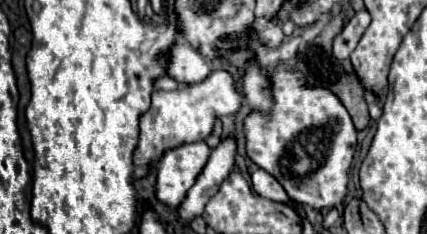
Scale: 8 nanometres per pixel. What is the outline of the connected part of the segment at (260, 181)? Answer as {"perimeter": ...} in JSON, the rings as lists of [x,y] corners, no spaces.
{"perimeter":[[[255,169],[255,171],[251,173],[251,185],[253,185],[255,193],[261,195],[261,197],[267,197],[267,199],[279,201],[279,203],[289,203],[289,201],[291,201],[291,199],[287,197],[285,189],[279,185],[279,181],[277,181],[273,175],[265,173],[263,169]]]}

